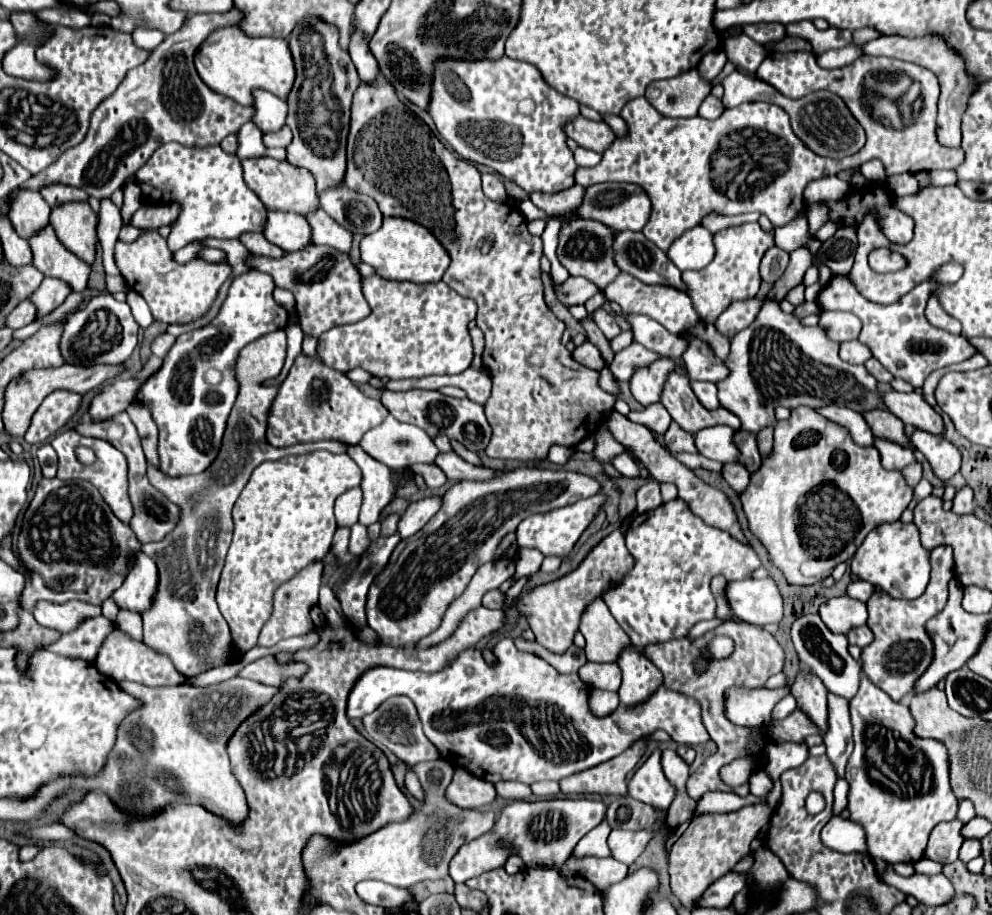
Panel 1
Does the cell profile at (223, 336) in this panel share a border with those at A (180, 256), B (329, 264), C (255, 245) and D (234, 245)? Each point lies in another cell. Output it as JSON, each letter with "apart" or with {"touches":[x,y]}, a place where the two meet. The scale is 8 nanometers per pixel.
{"A":"apart","B":{"touches":[267,274]},"C":"apart","D":{"touches":[240,274]}}

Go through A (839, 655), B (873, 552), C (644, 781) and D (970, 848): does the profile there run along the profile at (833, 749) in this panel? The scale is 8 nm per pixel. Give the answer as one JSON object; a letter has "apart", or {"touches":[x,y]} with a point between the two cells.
{"A":{"touches":[838,696]},"B":"apart","C":"apart","D":"apart"}

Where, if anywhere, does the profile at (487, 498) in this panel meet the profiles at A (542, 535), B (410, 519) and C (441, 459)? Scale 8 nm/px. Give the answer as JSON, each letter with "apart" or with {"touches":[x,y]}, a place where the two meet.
{"A":{"touches":[554,508]},"B":{"touches":[427,521]},"C":{"touches":[478,480]}}

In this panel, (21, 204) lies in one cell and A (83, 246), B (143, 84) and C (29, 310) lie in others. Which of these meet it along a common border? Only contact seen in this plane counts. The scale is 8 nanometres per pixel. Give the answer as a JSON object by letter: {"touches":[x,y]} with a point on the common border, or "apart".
{"A":{"touches":[49,215]},"B":{"touches":[30,189]},"C":"apart"}

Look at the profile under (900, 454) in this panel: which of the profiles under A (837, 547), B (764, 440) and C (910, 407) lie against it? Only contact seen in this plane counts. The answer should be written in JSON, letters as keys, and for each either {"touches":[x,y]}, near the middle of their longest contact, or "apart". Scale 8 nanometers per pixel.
{"A":{"touches":[881,463]},"B":"apart","C":"apart"}

